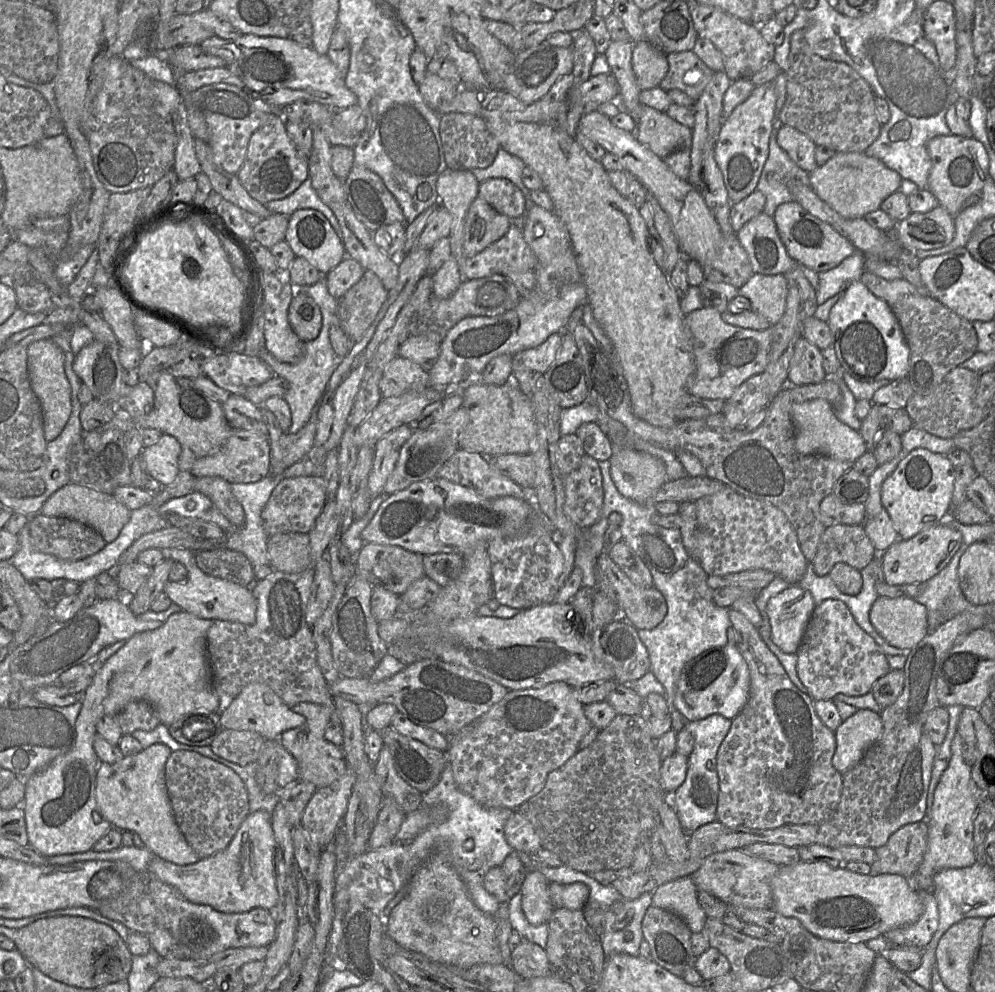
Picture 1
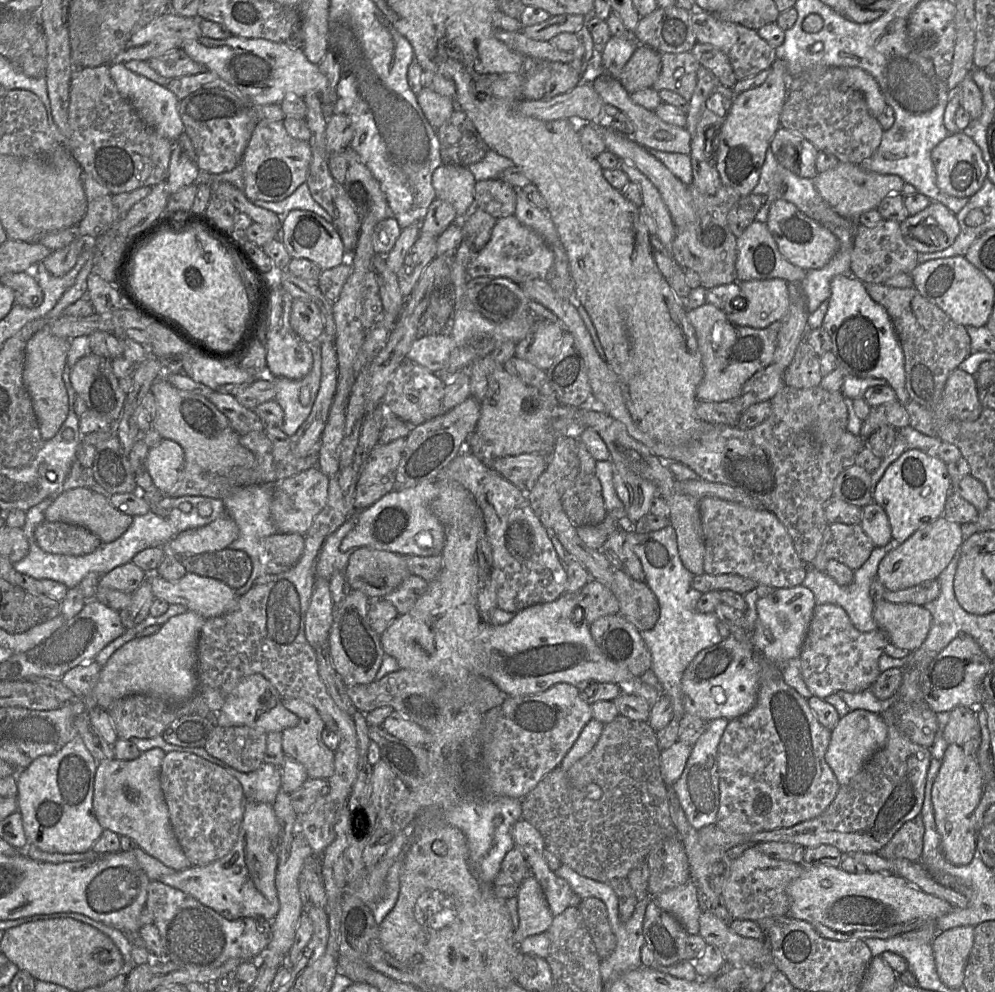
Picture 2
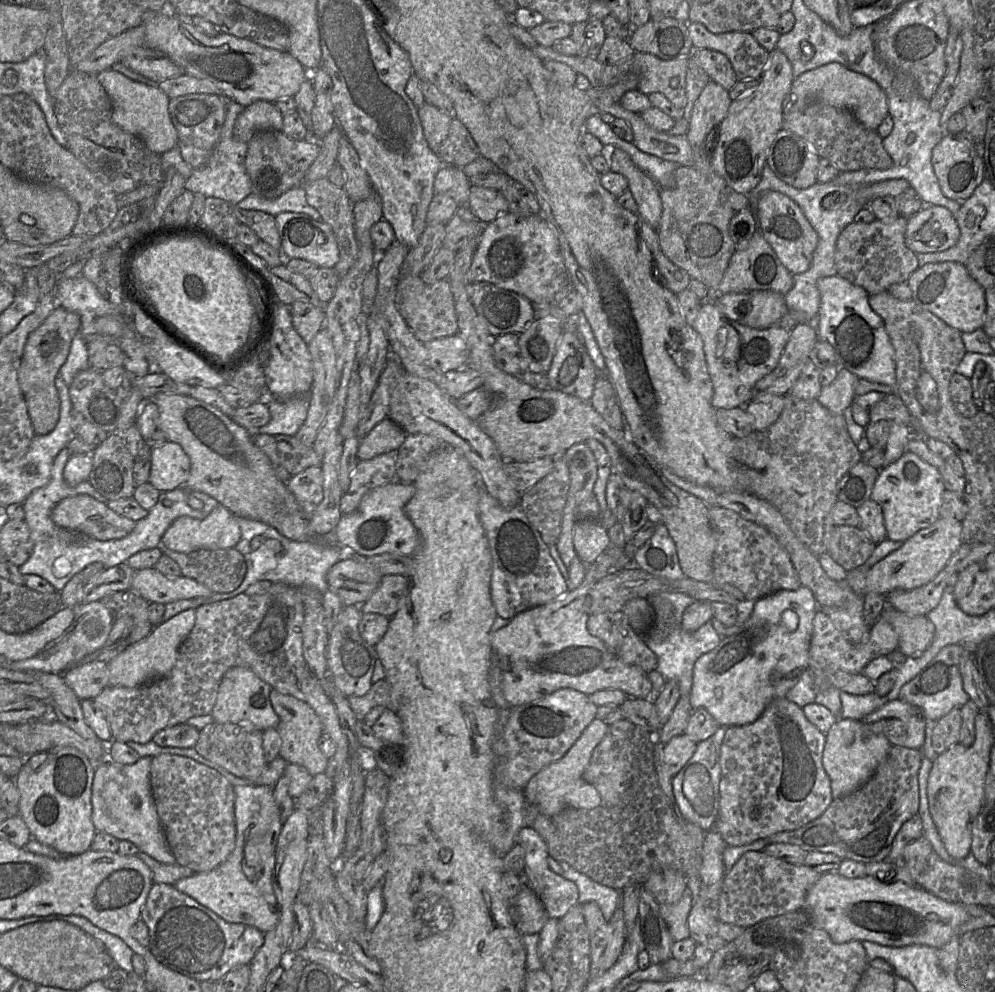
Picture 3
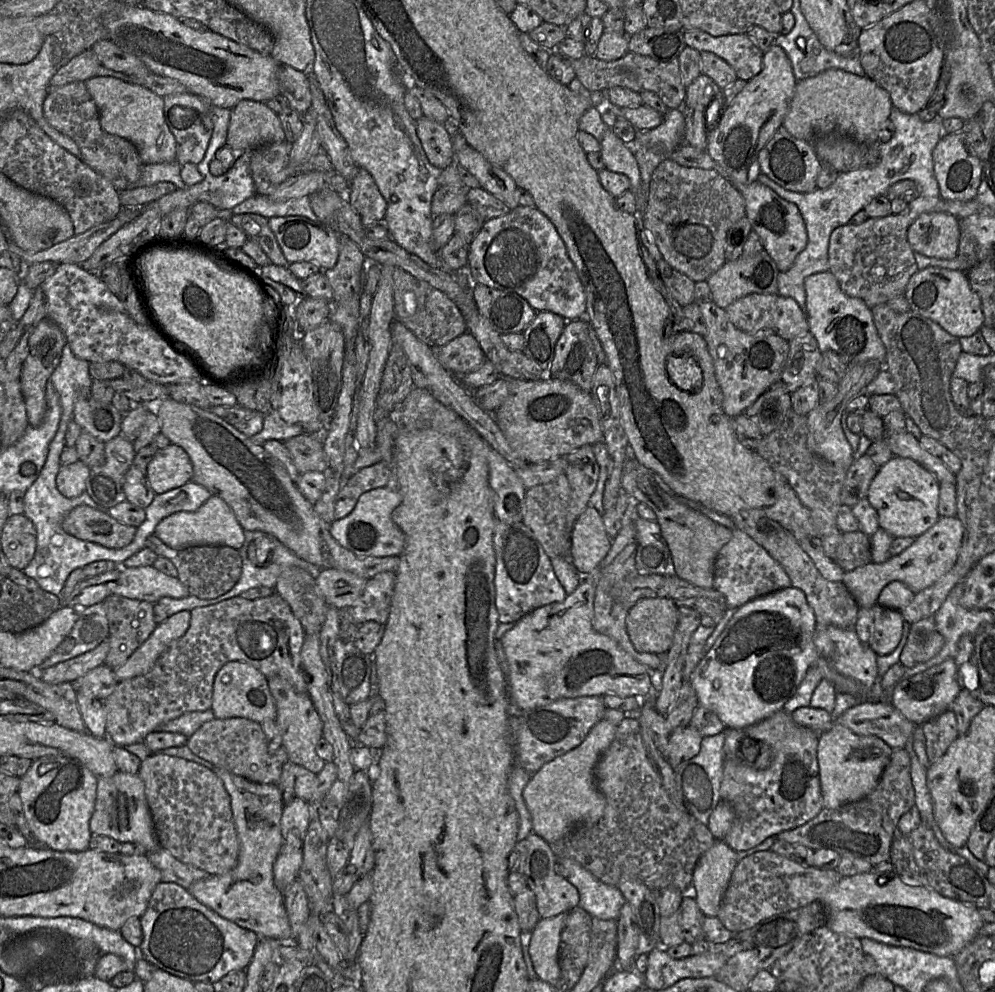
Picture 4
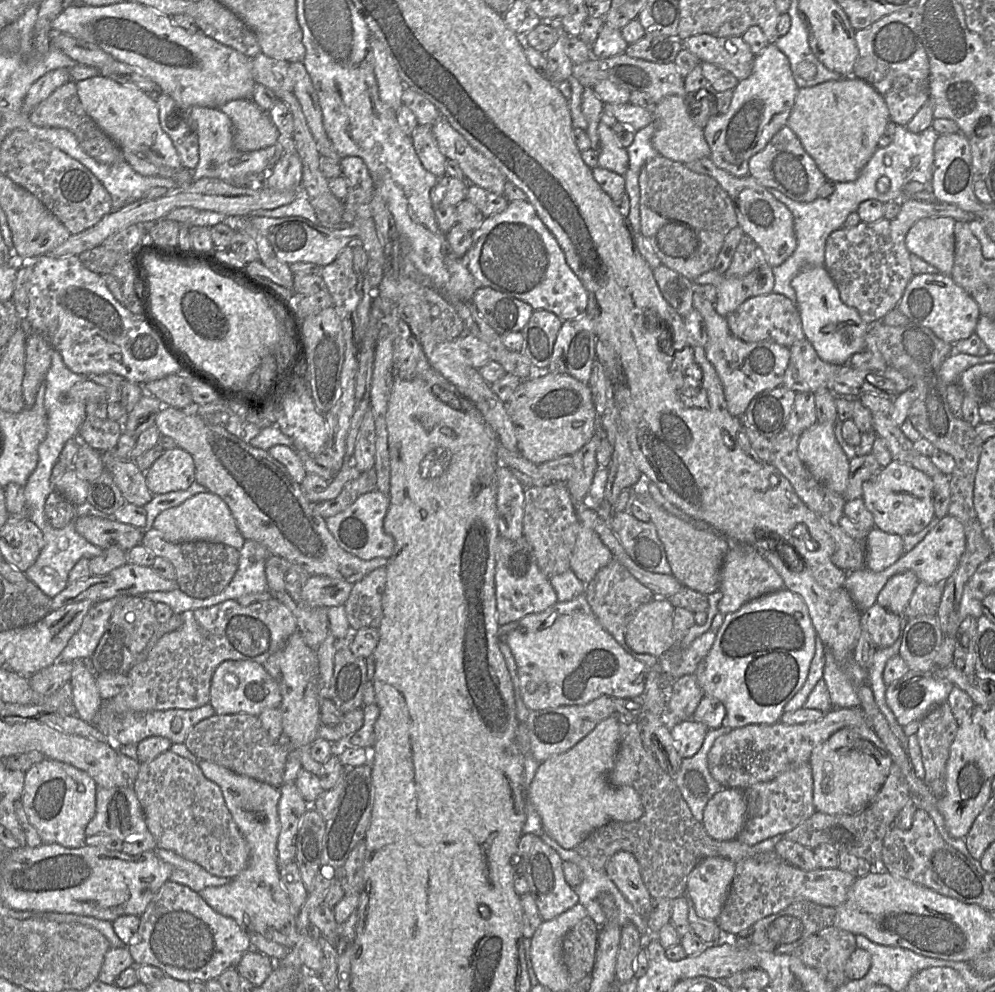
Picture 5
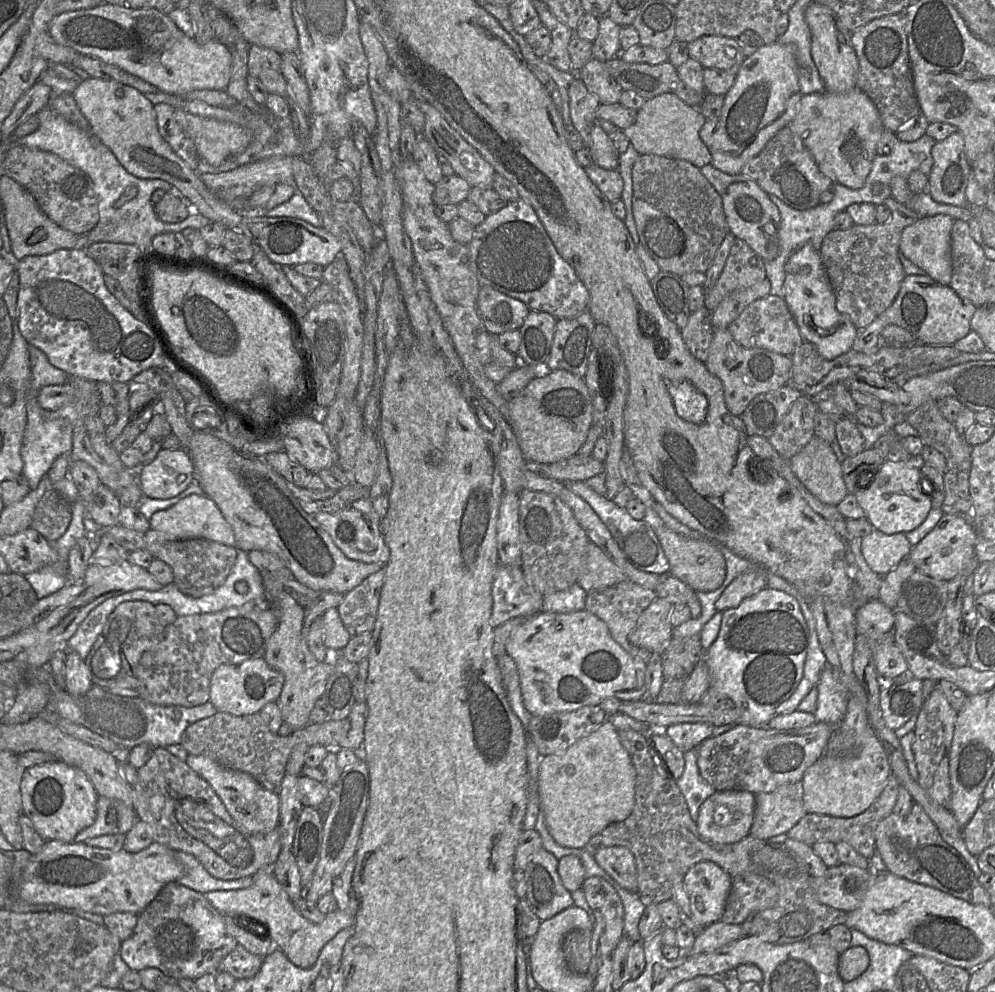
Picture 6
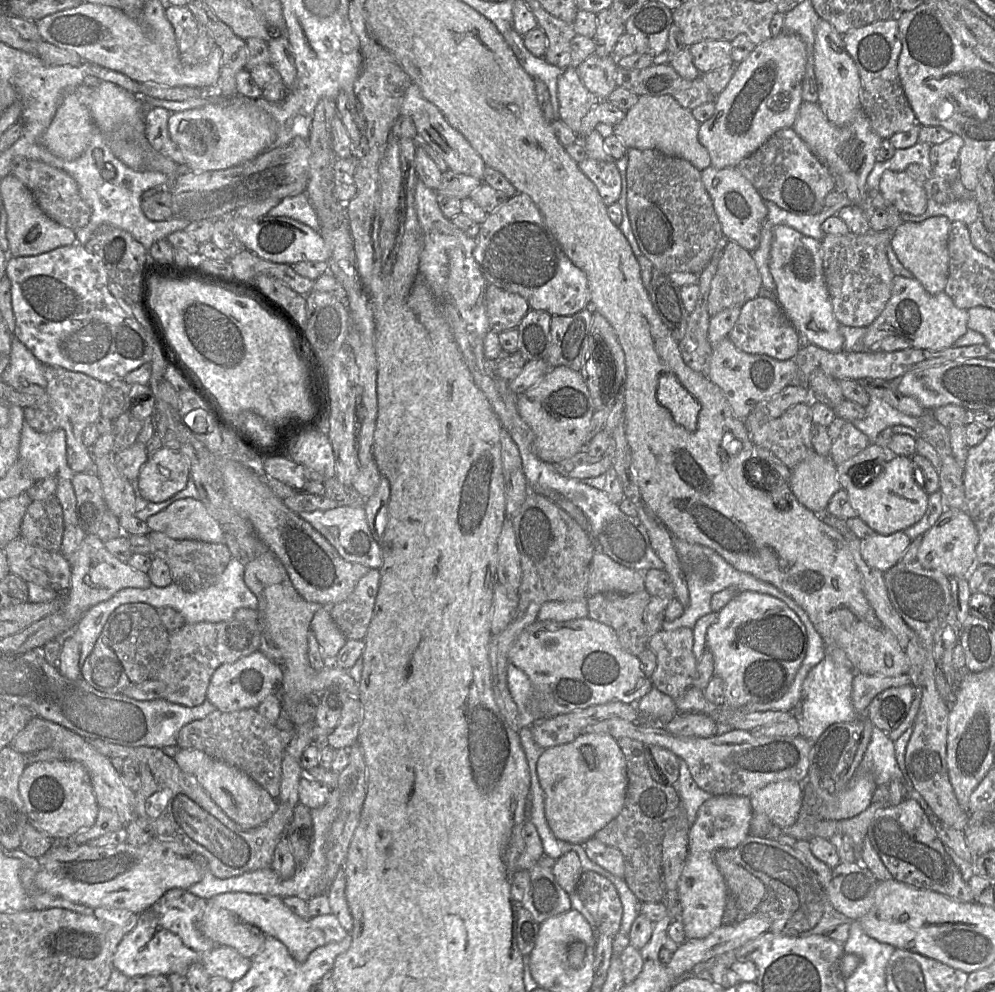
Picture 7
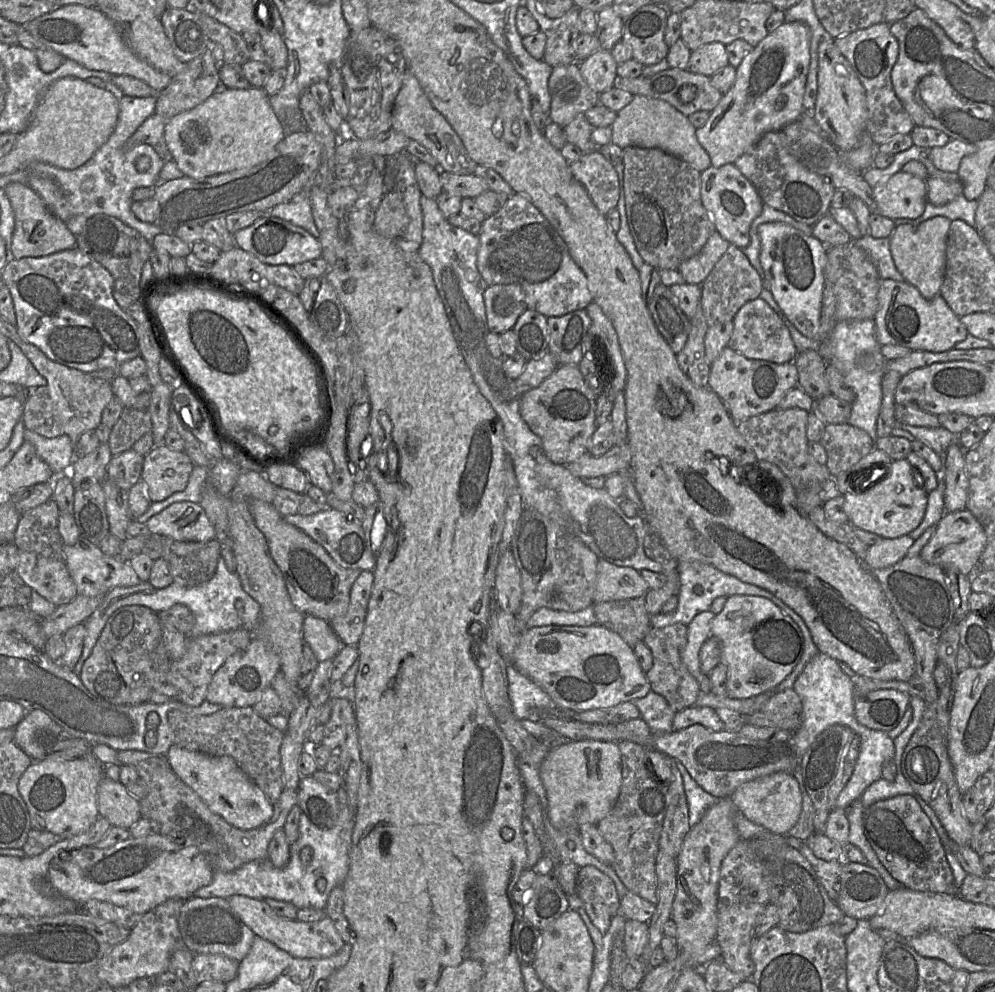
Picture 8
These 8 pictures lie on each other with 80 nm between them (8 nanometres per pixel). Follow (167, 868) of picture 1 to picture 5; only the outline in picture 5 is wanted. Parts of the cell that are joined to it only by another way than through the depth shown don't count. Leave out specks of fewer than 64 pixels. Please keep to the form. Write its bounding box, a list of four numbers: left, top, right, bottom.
[196,759,322,975]

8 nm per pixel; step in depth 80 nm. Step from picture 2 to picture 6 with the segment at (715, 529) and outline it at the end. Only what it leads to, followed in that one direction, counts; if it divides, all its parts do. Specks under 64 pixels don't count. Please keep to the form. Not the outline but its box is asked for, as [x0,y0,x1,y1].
[715,570,767,612]

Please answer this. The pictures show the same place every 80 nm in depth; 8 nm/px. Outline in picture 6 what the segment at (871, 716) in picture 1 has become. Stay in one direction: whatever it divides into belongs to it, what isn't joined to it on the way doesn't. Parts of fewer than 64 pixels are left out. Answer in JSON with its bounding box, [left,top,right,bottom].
[803,695,892,818]

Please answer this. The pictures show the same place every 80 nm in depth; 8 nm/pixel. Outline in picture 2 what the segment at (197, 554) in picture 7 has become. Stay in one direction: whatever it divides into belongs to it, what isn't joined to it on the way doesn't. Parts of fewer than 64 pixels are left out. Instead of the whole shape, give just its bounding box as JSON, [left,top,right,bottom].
[177,548,252,590]

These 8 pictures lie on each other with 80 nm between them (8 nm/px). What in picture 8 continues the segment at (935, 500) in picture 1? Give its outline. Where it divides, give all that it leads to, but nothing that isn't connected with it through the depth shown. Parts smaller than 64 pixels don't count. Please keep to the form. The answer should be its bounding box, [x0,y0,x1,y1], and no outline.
[844,459,927,538]

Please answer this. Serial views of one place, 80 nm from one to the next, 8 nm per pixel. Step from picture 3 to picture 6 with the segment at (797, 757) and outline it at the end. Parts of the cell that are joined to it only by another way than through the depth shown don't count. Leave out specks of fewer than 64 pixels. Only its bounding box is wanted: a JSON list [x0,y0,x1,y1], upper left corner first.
[749,781,807,840]

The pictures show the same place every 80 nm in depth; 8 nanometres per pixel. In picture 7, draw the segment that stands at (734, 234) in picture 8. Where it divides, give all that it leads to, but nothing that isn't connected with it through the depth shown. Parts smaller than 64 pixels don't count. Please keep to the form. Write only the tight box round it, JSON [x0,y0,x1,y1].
[701,165,767,252]

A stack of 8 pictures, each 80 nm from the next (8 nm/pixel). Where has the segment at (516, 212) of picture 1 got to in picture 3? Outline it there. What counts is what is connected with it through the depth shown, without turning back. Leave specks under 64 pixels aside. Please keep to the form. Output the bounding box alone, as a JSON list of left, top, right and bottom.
[467,186,510,225]

